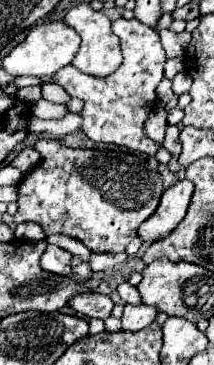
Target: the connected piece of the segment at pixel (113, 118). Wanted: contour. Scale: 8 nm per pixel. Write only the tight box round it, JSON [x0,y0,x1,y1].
[48,18,164,156]

